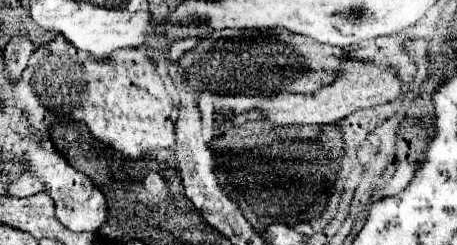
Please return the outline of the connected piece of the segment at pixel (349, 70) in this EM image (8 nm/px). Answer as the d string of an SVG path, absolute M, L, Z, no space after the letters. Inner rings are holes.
M354 59L342 63L338 67L338 79L316 93L300 95L300 93L278 93L270 101L260 101L258 109L264 113L264 119L274 125L312 125L312 123L338 123L346 119L350 113L366 107L376 107L382 103L392 103L402 95L402 81L396 69L378 67L370 61Z

